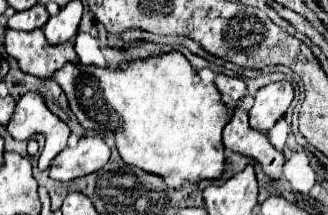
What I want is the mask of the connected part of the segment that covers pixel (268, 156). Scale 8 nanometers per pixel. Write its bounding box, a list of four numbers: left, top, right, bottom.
[223,107,285,179]

